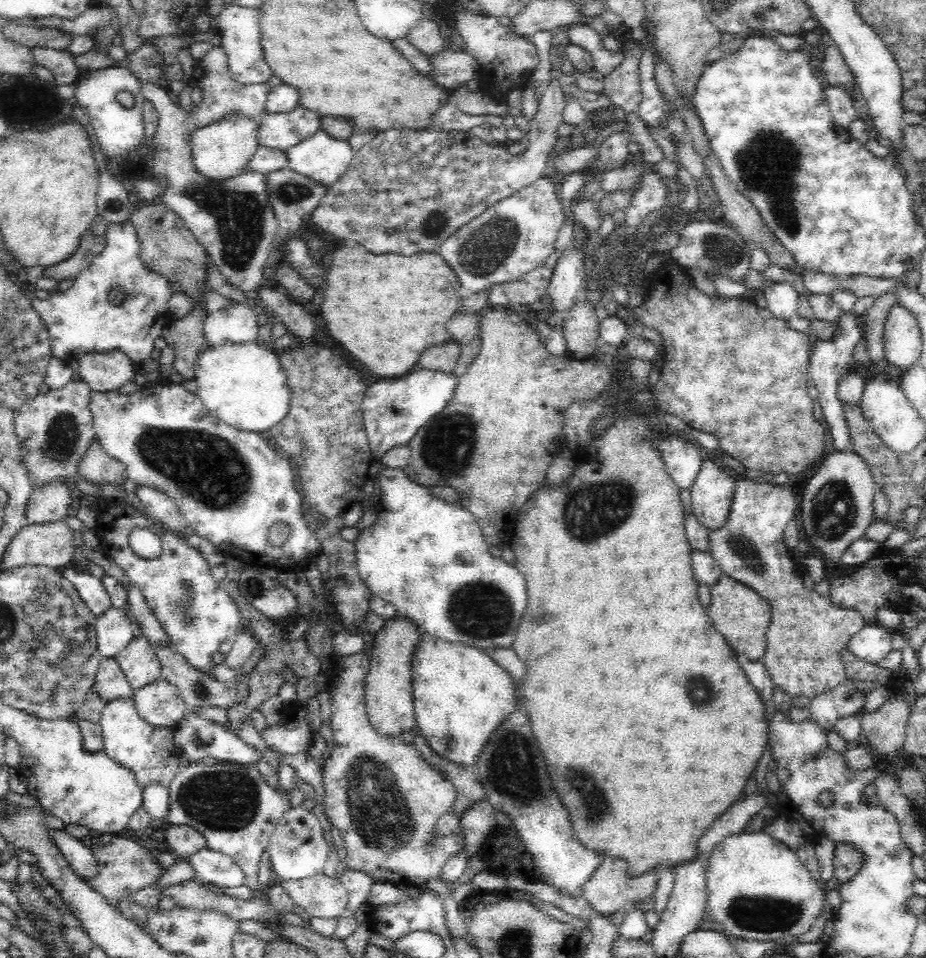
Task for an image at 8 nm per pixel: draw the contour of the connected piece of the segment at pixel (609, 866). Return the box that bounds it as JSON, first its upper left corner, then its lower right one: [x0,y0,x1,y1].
[582,856,658,916]

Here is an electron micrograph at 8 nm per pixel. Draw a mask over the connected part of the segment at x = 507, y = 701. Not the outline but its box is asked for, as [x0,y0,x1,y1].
[412,634,516,766]

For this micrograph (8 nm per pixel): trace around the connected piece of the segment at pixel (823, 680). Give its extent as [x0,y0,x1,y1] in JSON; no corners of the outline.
[709,478,866,702]

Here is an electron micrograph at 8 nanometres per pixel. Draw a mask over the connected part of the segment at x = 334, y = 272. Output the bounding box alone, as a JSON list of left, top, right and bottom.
[320,243,462,378]

